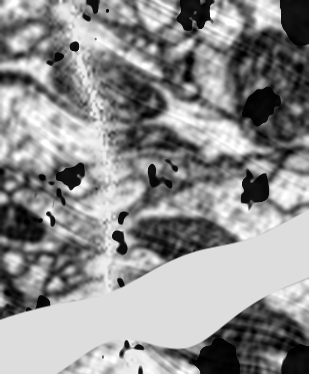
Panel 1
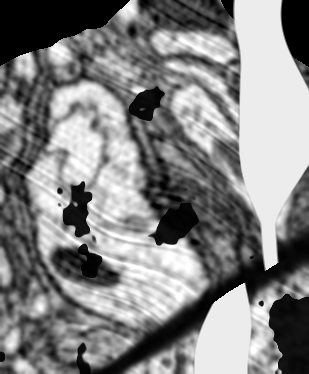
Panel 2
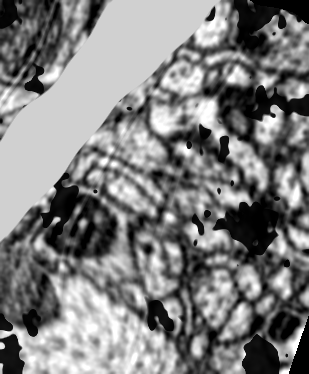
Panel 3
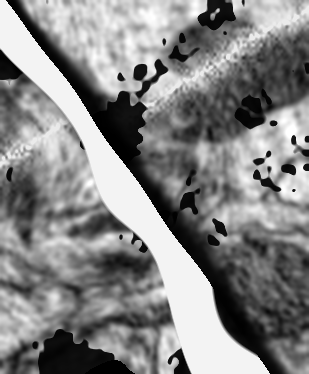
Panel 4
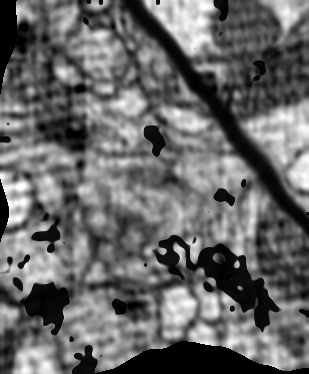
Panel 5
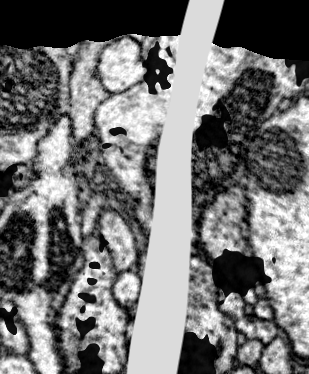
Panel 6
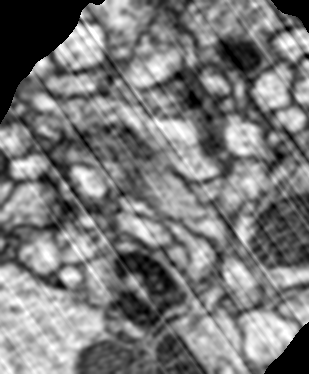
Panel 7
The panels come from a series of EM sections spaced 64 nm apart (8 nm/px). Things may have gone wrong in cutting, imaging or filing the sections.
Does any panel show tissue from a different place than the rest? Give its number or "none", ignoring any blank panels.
2

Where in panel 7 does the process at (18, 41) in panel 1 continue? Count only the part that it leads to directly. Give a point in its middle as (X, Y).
(66, 85)

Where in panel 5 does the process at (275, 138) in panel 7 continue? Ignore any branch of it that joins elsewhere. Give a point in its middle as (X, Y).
(213, 175)

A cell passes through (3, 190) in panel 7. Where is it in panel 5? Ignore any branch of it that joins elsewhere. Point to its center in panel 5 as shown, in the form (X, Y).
(59, 22)

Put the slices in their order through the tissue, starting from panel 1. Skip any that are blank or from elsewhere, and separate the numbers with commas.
1, 6, 4, 5, 3, 7

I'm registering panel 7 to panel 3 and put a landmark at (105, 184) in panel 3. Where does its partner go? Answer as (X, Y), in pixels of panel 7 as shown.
(160, 243)

